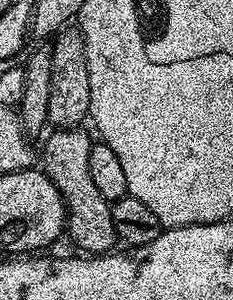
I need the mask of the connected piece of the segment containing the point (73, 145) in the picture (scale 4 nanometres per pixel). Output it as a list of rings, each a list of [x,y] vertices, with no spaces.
[[[55,129],[50,132],[47,144],[41,147],[41,170],[53,181],[61,193],[61,197],[67,206],[67,225],[66,234],[71,235],[71,239],[80,247],[80,252],[86,253],[91,257],[98,257],[114,252],[117,246],[115,230],[113,229],[113,217],[111,216],[111,204],[105,197],[101,197],[101,192],[97,185],[93,185],[93,176],[89,174],[89,153],[93,142],[92,136],[89,137],[83,132],[83,129]]]

